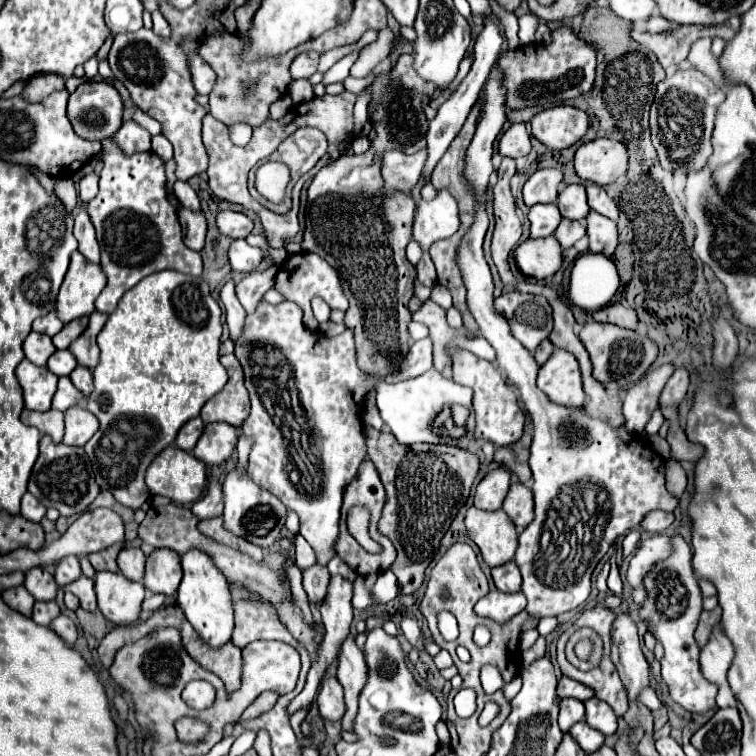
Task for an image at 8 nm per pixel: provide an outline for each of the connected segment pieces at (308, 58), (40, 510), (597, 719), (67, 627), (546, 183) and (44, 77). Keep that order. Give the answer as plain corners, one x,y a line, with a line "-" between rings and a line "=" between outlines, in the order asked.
305,51
297,55
291,63
291,77
293,79
309,79
319,65
319,53
317,51
=
27,491
21,499
21,515
29,521
35,521
39,523
43,517
45,517
45,507
=
591,697
589,701
585,701
585,709
587,709
587,723
591,727
601,731
603,735
613,735
617,731
617,715
605,701
=
59,615
57,619
53,619
51,621
51,625
49,625
67,645
75,645
75,641
77,641
77,627
75,627
75,623
67,617
67,615
=
539,169
535,171
523,187
523,201
527,207
537,203
555,203
557,201
557,185
563,179
559,169
=
41,73
41,75
35,75
35,77
29,79
29,83
23,91
23,97
27,101
41,101
49,93
53,93
57,89
63,89
63,87
65,87
65,79
61,75

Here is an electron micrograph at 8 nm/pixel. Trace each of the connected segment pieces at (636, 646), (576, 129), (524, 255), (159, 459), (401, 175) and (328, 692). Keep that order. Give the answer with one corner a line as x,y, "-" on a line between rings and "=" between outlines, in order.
619,613
613,625
611,659
625,685
629,701
639,701
639,693
651,687
651,677
649,677
649,663
641,651
641,643
637,637
637,625
627,613
=
551,107
531,119
533,137
551,149
567,149
577,143
587,127
587,115
575,107
=
553,235
545,239
529,237
515,249
513,255
523,275
533,279
549,279
561,267
561,245
=
169,445
147,467
145,483
153,495
169,497
173,503
179,503
179,505
195,503
203,495
207,485
207,465
203,461
197,461
197,457
193,457
191,453
177,449
175,445
=
423,147
413,155
405,155
403,151
385,151
383,153
385,187
409,193
421,179
425,161
427,161
427,147
=
325,673
321,677
319,693
317,693
317,707
323,719
329,721
339,721
345,713
345,703
343,703
343,689
337,677

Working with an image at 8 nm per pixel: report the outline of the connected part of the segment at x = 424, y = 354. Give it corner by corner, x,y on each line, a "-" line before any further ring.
425,337
411,345
409,353
405,355
405,361
401,363
401,369
397,373
391,373
385,381
387,383
405,381
405,379
423,375
429,369
433,369
433,343
429,337

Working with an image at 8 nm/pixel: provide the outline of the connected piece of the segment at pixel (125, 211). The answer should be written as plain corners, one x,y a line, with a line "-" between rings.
107,137
101,143
103,143
103,169
99,173
99,193
95,199
91,199
87,203
87,213
97,231
97,241
101,245
101,269
107,275
107,285
95,301
95,309
99,313
109,315
117,307
119,299
133,285
137,285
143,277
163,271
163,269
173,269
179,273
201,277
203,259
197,251
191,251
183,243
183,231
181,231
181,225
177,219
177,211
169,203
169,193
167,193
167,185
165,185
165,165
157,157
157,153
147,151
125,155
119,149
115,137

